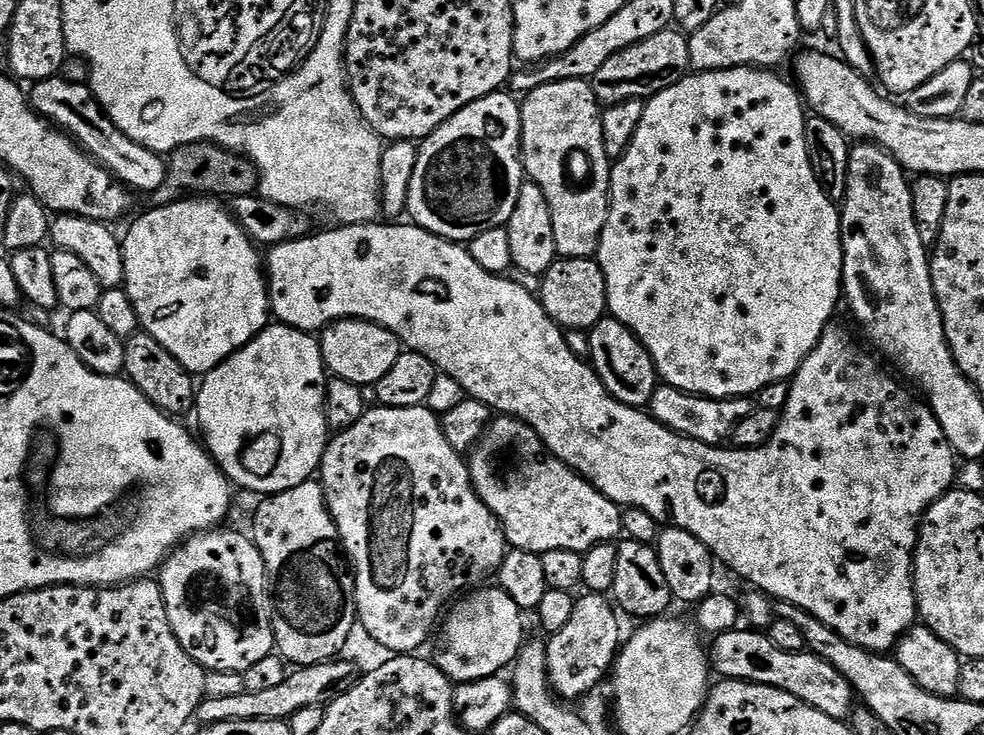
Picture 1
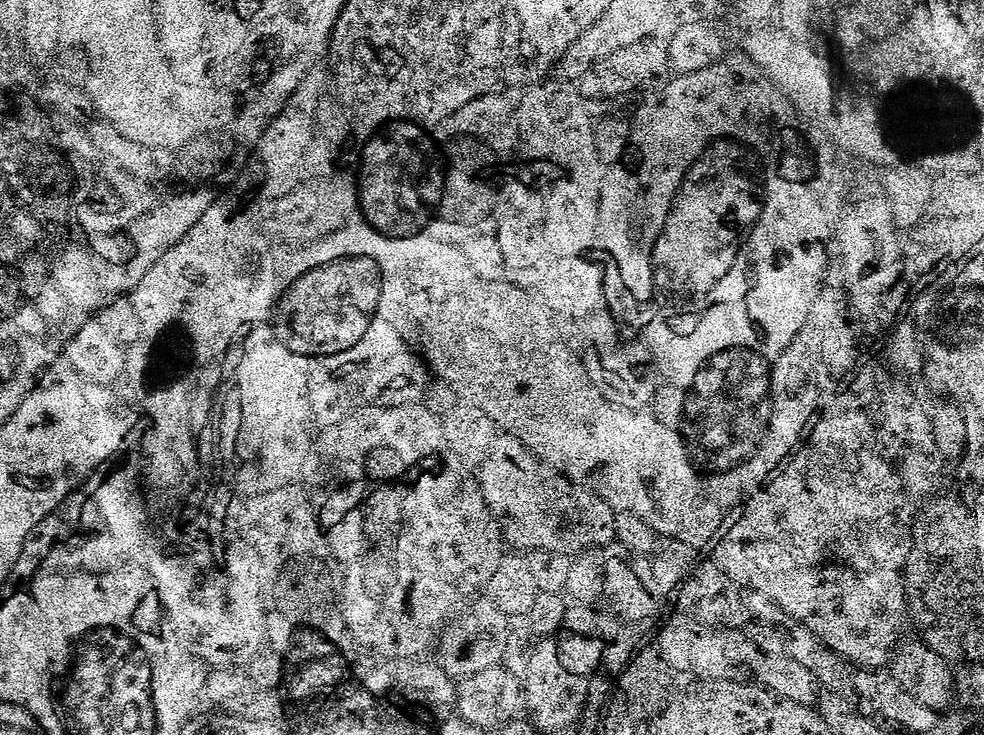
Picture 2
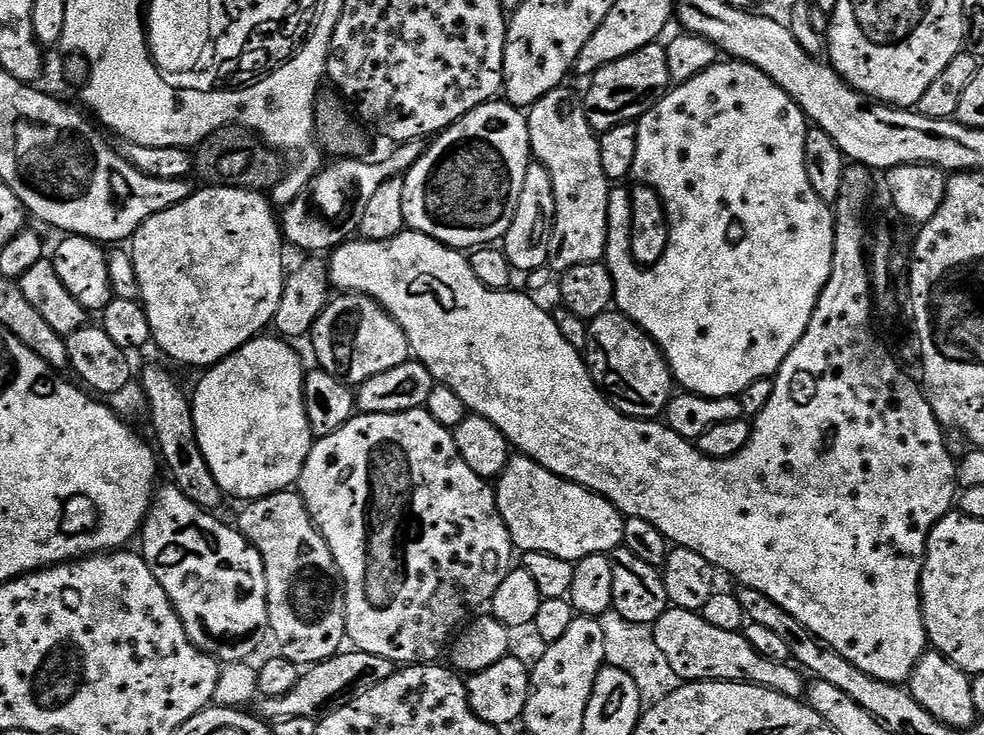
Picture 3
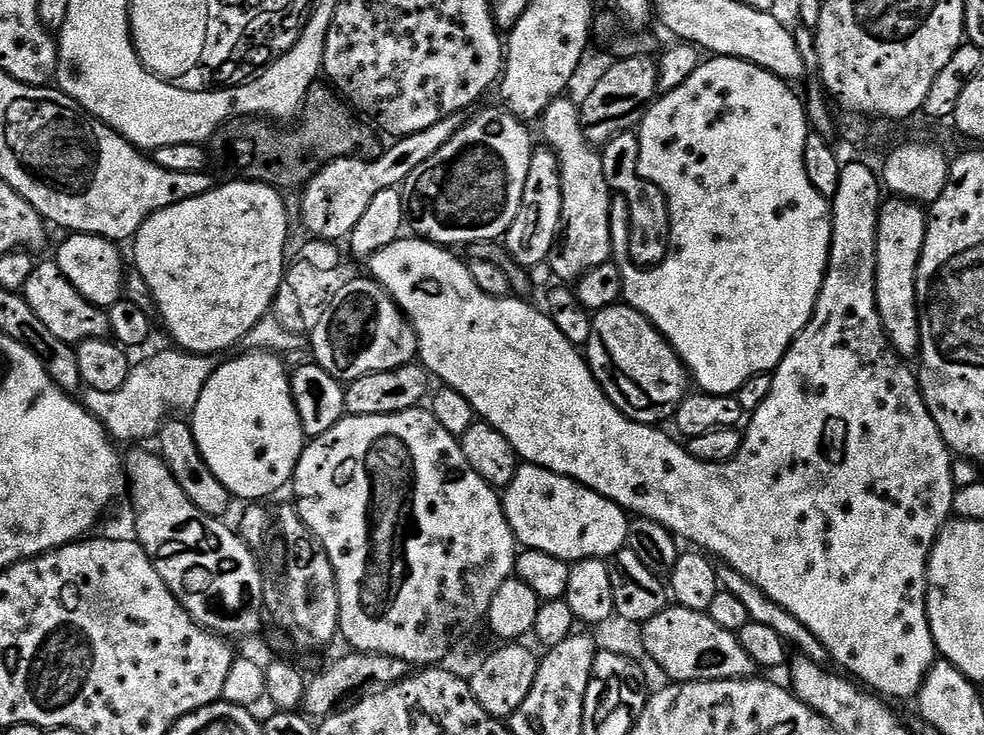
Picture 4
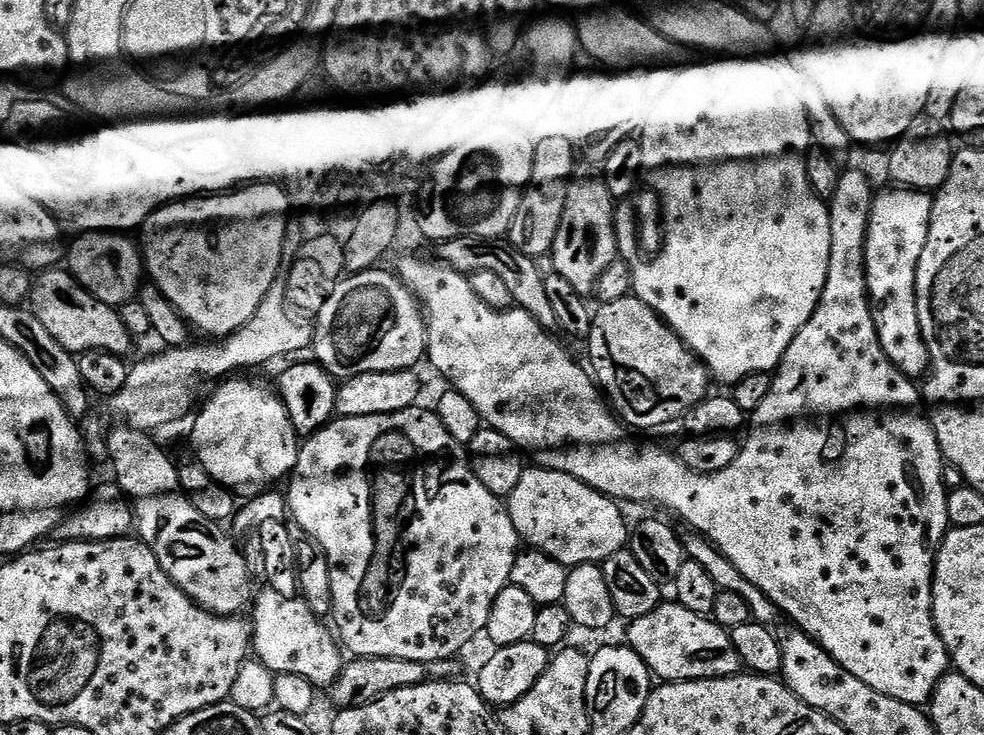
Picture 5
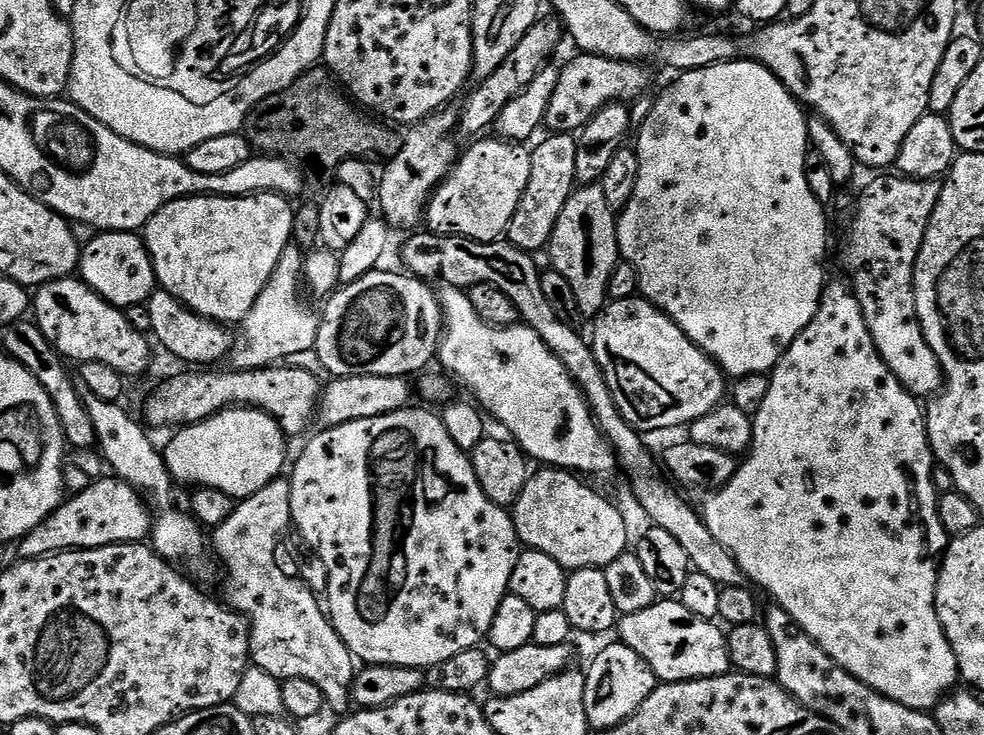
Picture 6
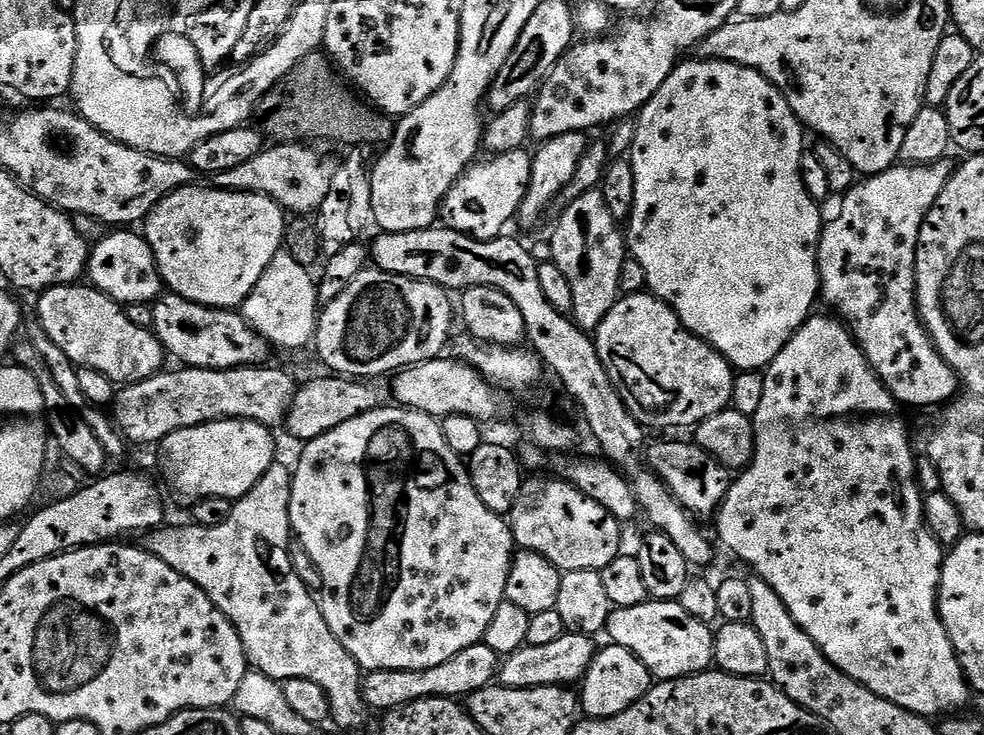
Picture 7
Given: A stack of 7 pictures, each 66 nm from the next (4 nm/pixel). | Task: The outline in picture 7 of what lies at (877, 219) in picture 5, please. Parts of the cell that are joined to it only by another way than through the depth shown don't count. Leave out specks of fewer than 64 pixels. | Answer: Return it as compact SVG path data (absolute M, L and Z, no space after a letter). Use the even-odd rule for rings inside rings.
M945 158L934 164L904 164L903 166L893 166L886 169L882 174L870 176L861 179L859 182L845 192L839 201L840 213L833 218L832 221L823 225L820 233L820 253L816 261L820 267L820 291L822 300L829 304L833 313L839 314L844 323L848 325L848 331L856 337L856 341L860 344L861 350L866 354L868 365L876 371L878 378L885 386L888 392L895 398L897 404L912 408L932 408L935 404L939 406L947 405L956 399L961 391L962 385L956 378L956 372L947 362L944 361L942 354L937 350L936 344L932 341L932 337L928 334L928 329L924 326L924 321L920 319L920 310L916 305L916 251L918 250L918 238L920 231L924 225L924 219L928 211L934 206L934 202L938 202L938 194L942 194L942 190L946 186L946 182L952 176L954 164L951 159Z

